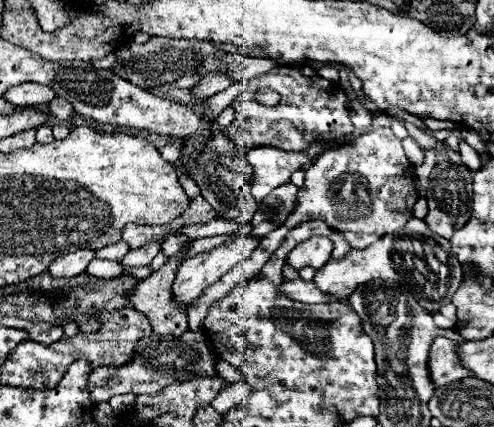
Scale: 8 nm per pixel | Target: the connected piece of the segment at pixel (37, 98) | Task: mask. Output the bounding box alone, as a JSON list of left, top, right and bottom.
[3,82,55,106]

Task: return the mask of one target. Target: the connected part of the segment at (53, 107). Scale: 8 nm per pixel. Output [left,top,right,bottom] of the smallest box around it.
[47,98,75,120]

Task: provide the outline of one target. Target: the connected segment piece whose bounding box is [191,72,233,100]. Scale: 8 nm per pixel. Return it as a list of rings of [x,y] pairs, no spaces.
[[[217,72],[217,74],[205,74],[193,88],[191,88],[191,94],[199,100],[205,100],[205,98],[211,98],[213,94],[225,90],[231,86],[231,78],[229,76],[223,76],[223,72]]]

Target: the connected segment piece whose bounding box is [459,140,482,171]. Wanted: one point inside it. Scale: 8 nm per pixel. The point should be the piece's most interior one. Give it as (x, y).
(470, 158)

